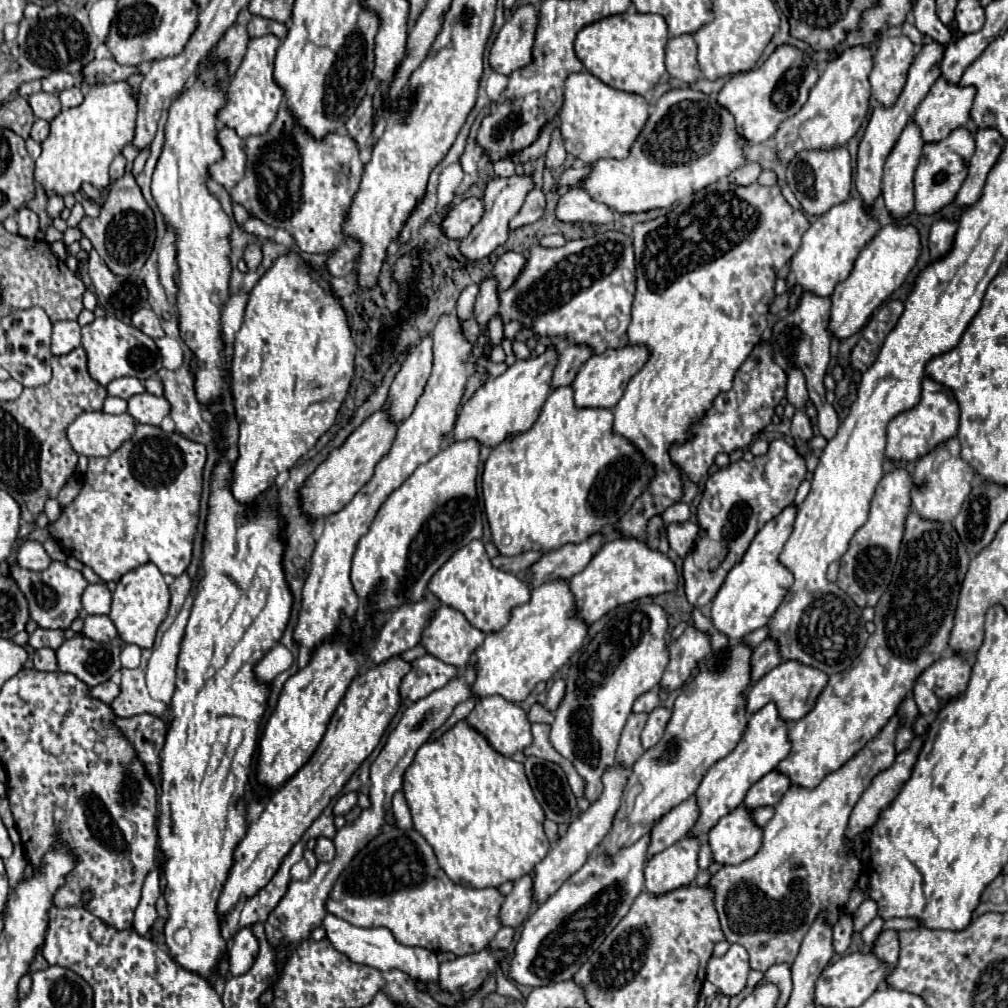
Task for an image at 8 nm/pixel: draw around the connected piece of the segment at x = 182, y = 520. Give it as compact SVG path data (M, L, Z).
M137 424L133 436L107 458L89 458L89 466L75 500L61 508L61 516L47 530L69 556L89 566L103 582L117 582L125 572L153 562L161 574L181 576L193 554L193 538L199 524L199 500L203 492L203 466L207 450L179 432L163 432L159 426Z

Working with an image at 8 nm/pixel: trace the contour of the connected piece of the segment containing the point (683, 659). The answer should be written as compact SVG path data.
M689 626L677 640L671 640L667 644L667 650L669 664L659 682L659 688L673 692L679 690L689 680L693 668L703 658L707 658L707 654L711 654L711 644L703 632L697 632L693 626Z

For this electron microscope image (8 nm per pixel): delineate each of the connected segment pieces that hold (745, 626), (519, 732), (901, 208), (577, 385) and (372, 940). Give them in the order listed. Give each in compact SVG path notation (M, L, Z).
M787 506L787 510L779 514L779 518L773 518L767 526L763 526L763 530L759 530L755 542L751 542L743 560L727 574L721 590L713 598L711 622L731 642L739 642L753 630L763 628L771 620L771 614L775 614L779 602L783 600L783 594L787 594L793 578L787 568L779 566L779 554L793 530L795 514L797 508Z
M481 698L467 716L467 722L503 756L513 756L531 744L531 724L527 714L505 698Z
M909 122L905 126L903 134L899 136L895 148L891 150L891 154L885 162L885 170L883 170L883 198L885 198L885 206L889 210L889 216L893 220L907 218L913 212L913 172L917 168L921 148L923 148L923 140L919 138L919 128L913 122Z
M625 346L619 350L607 350L603 354L593 354L577 372L575 382L571 384L575 392L577 408L613 408L623 396L627 382L643 368L649 358L649 350L645 346Z
M325 914L323 924L321 924L327 932L327 938L331 940L333 948L339 950L341 954L345 954L349 960L357 962L357 964L367 964L373 966L377 970L403 970L405 974L409 974L413 980L423 980L423 982L437 982L439 976L439 962L435 952L425 950L425 948L413 948L413 946L403 946L399 944L393 934L387 928L357 928L353 924L349 924L343 918L337 918L333 914Z

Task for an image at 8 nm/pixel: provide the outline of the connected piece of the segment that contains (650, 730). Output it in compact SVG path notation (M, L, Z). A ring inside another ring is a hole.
M659 706L659 710L653 710L649 714L649 720L641 732L641 744L645 750L653 748L659 742L659 738L663 738L663 732L665 732L669 718L671 718L671 712L663 706Z

